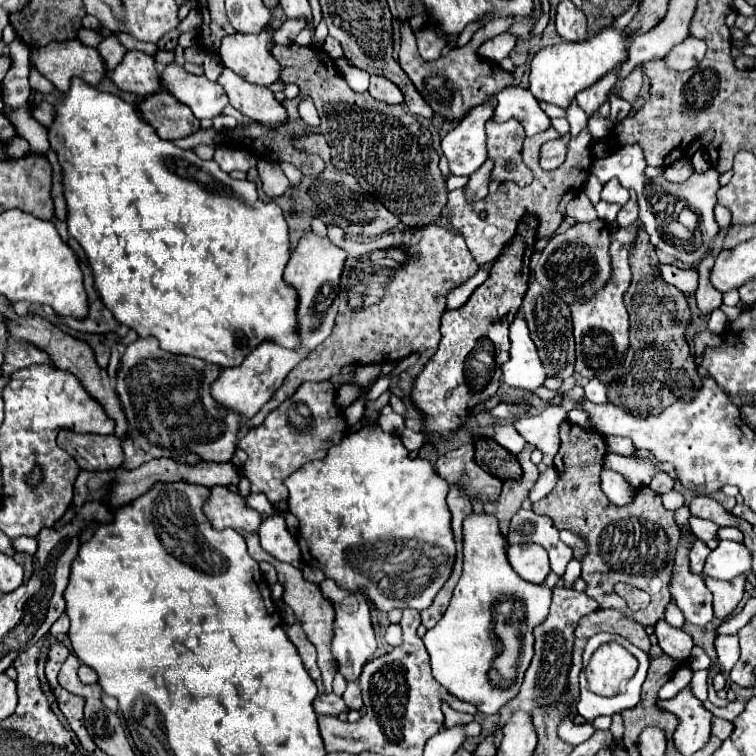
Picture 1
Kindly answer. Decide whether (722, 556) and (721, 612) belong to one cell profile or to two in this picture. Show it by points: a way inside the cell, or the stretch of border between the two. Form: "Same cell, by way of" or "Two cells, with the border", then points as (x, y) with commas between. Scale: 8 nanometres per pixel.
Two cells, with the border (704, 576), (709, 576), (713, 579), (718, 580), (731, 580), (732, 578), (735, 578), (737, 575), (746, 574)

